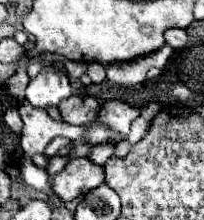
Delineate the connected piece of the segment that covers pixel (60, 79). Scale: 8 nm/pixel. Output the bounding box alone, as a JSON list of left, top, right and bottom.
[26,63,72,109]

